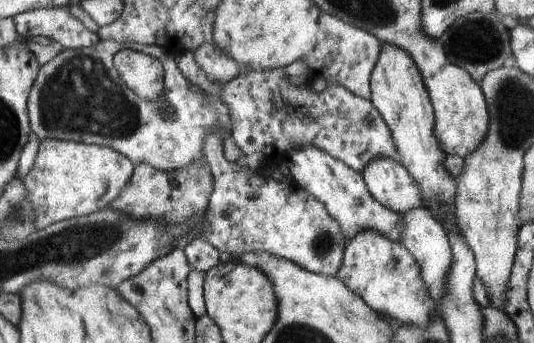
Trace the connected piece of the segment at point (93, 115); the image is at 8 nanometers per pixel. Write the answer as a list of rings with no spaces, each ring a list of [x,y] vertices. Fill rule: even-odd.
[[[101,40],[95,45],[90,45],[89,47],[77,48],[77,49],[63,49],[59,52],[51,61],[48,61],[46,64],[40,65],[37,77],[33,82],[33,87],[31,88],[29,97],[28,97],[28,116],[30,121],[30,131],[33,131],[40,140],[45,138],[57,138],[60,140],[73,140],[76,142],[81,142],[84,144],[97,144],[100,146],[107,146],[113,148],[115,151],[122,153],[125,157],[128,157],[136,166],[137,164],[147,164],[152,168],[164,171],[164,172],[176,172],[181,168],[190,166],[191,164],[200,164],[204,163],[204,155],[202,153],[202,143],[205,141],[206,136],[217,136],[223,141],[225,135],[231,135],[232,133],[232,109],[229,107],[229,104],[226,104],[225,100],[222,100],[221,96],[217,94],[208,94],[203,91],[199,86],[192,84],[188,79],[180,72],[180,69],[177,67],[176,61],[174,60],[175,54],[171,51],[166,50],[158,45],[151,44],[138,44],[135,42],[127,42],[126,44],[120,44],[114,42],[113,40]],[[125,48],[130,50],[137,50],[143,54],[150,55],[155,59],[158,59],[161,62],[164,77],[164,91],[162,92],[161,97],[155,102],[152,100],[143,100],[135,92],[132,92],[126,85],[125,82],[120,78],[118,71],[114,66],[114,55]]]

